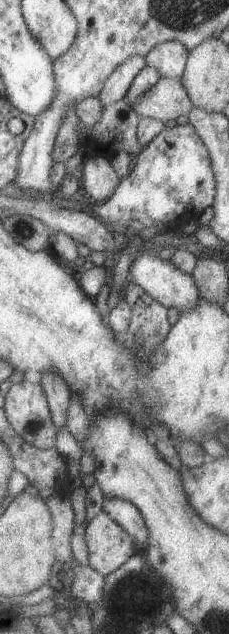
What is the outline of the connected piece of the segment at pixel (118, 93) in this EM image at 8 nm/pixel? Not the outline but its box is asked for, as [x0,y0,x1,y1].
[98,54,145,105]

